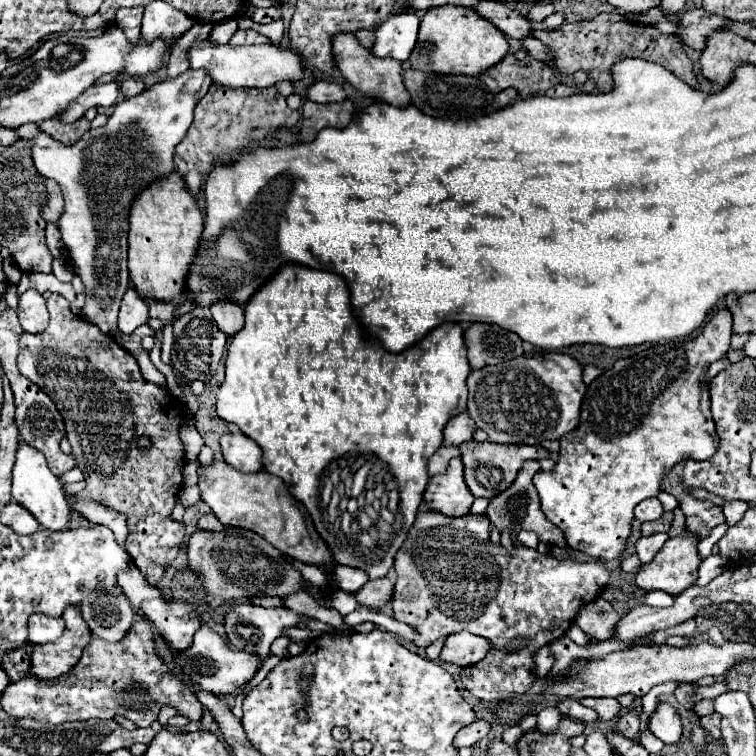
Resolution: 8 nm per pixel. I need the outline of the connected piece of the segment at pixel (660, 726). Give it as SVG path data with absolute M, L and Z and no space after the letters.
M667 702L659 704L659 710L653 714L651 722L649 722L651 732L663 740L667 746L673 746L681 740L681 724L679 724L679 716L675 712L675 708Z

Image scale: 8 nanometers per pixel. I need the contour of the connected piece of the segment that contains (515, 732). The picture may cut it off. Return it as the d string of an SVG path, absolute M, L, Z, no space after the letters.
M509 726L503 732L503 742L507 742L509 746L517 746L517 740L523 736L523 730L519 726Z

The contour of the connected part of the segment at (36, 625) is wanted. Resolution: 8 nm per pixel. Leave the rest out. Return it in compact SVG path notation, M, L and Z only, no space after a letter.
M33 614L29 618L27 628L29 628L29 642L41 644L41 642L57 640L65 630L65 622L63 622L63 618L51 618L51 616L45 616L45 614Z

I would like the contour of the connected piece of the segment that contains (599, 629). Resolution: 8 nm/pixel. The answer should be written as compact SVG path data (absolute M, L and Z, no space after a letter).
M597 598L579 610L575 624L591 638L607 638L607 634L611 634L611 630L615 628L617 620L619 614L611 606L611 602Z

